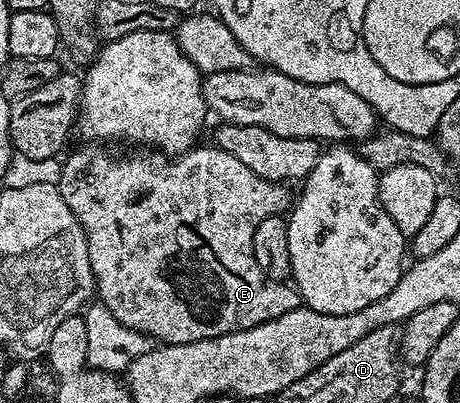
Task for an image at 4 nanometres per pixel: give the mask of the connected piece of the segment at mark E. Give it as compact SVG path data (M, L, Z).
M196 145L191 151L185 151L184 154L175 157L165 157L160 153L107 155L100 148L103 146L84 146L88 147L74 152L68 160L63 160L58 184L60 196L62 201L66 201L66 205L70 205L70 213L74 213L74 217L84 226L84 235L88 239L88 256L92 266L94 288L96 287L97 293L100 294L97 295L99 302L103 303L106 309L110 309L110 313L114 313L114 317L118 317L118 321L122 321L122 325L140 331L147 335L149 340L159 341L164 345L193 343L257 327L270 322L271 319L282 317L301 306L300 293L295 286L279 279L271 279L262 269L262 265L258 265L252 248L254 229L258 229L260 222L266 217L289 210L290 198L288 199L287 186L284 183L275 183L269 179L258 177L258 173L254 173L254 169L246 169L246 165L242 165L242 161L238 161L238 157L234 157L234 153L226 153L221 147L215 145L209 145L209 147Z

